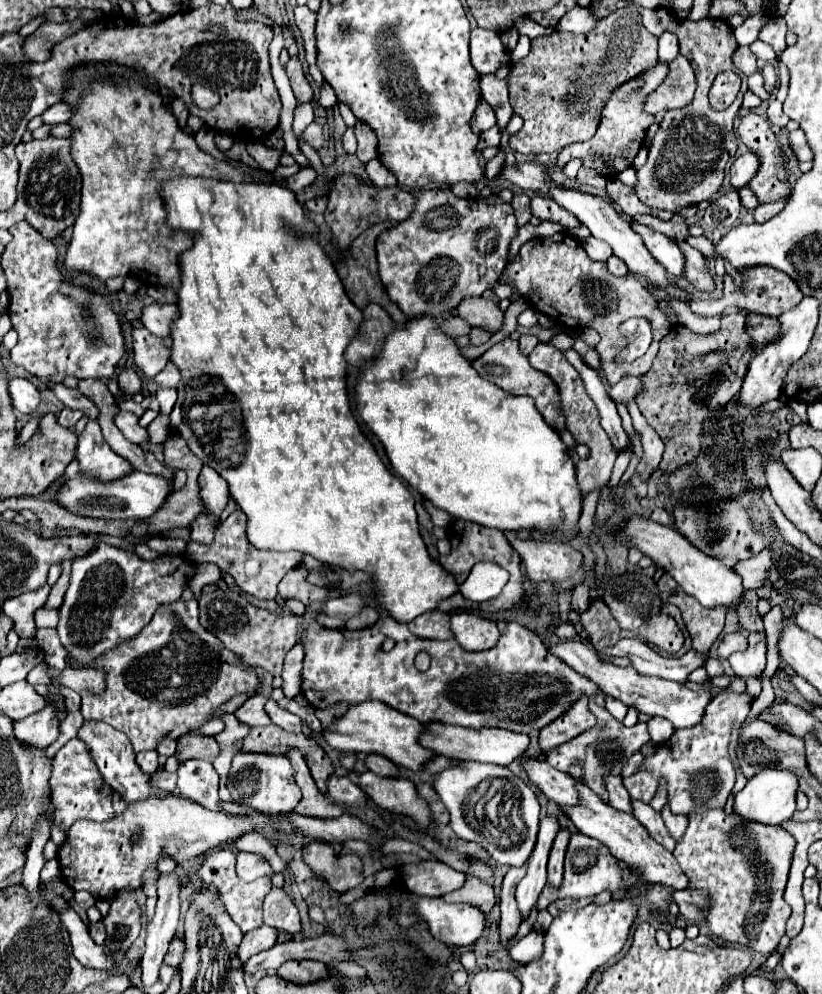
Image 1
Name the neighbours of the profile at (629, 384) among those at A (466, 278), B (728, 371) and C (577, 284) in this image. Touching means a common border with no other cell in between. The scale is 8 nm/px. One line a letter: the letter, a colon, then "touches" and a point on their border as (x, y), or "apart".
A: apart
B: touches (642, 389)
C: touches (623, 376)

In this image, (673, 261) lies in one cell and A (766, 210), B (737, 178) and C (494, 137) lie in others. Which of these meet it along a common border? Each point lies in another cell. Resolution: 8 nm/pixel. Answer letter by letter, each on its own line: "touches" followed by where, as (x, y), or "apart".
A: apart
B: apart
C: apart

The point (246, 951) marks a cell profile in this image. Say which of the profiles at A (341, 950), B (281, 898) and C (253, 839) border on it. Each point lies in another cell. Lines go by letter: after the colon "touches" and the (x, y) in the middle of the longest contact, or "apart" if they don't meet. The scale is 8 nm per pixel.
A: touches (260, 952)
B: touches (271, 927)
C: apart

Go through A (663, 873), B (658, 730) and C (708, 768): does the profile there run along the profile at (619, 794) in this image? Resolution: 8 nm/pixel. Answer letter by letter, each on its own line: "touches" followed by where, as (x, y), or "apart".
A: touches (618, 809)
B: apart
C: touches (626, 789)

